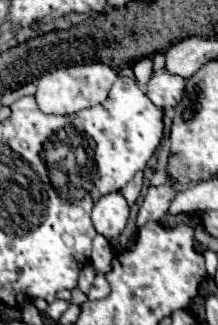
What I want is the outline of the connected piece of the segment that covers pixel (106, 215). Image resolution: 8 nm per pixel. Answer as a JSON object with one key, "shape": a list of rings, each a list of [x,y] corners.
{"shape":[[[121,192],[101,196],[93,206],[91,214],[95,230],[103,234],[107,240],[113,240],[123,232],[127,218],[129,218],[129,204],[125,202]]]}

